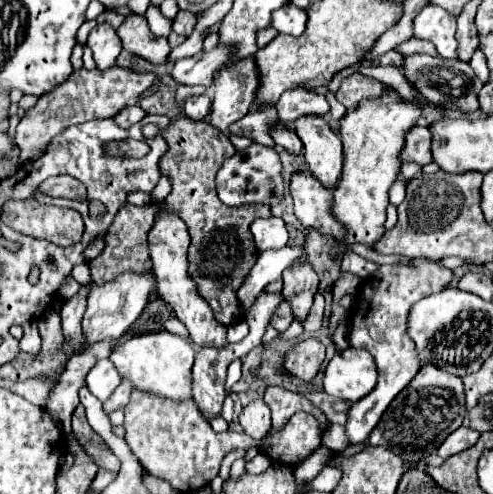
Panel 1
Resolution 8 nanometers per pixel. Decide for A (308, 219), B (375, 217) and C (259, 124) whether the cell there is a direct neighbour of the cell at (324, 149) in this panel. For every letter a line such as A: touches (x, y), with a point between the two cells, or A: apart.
A: touches (318, 180)
B: touches (342, 157)
C: apart

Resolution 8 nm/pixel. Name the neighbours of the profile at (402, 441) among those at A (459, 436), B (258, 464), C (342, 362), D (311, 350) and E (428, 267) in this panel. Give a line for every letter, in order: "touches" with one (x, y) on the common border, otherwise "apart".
A: touches (445, 438)
B: apart
C: apart
D: apart
E: touches (390, 403)

